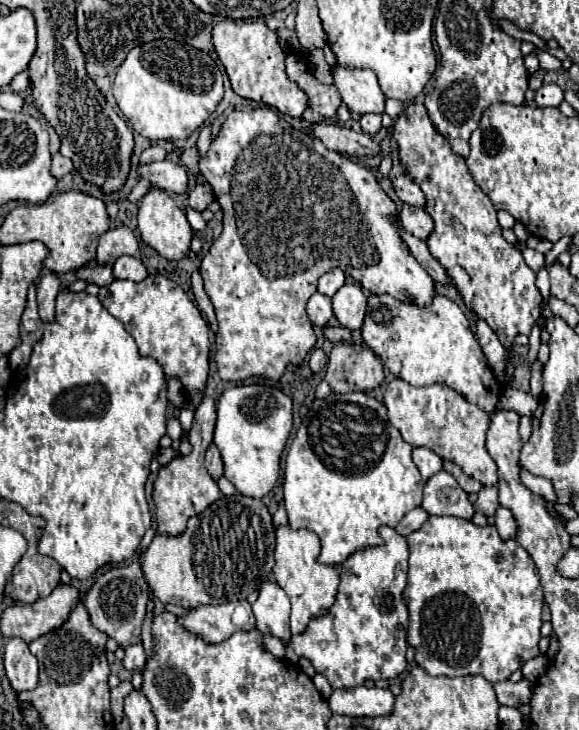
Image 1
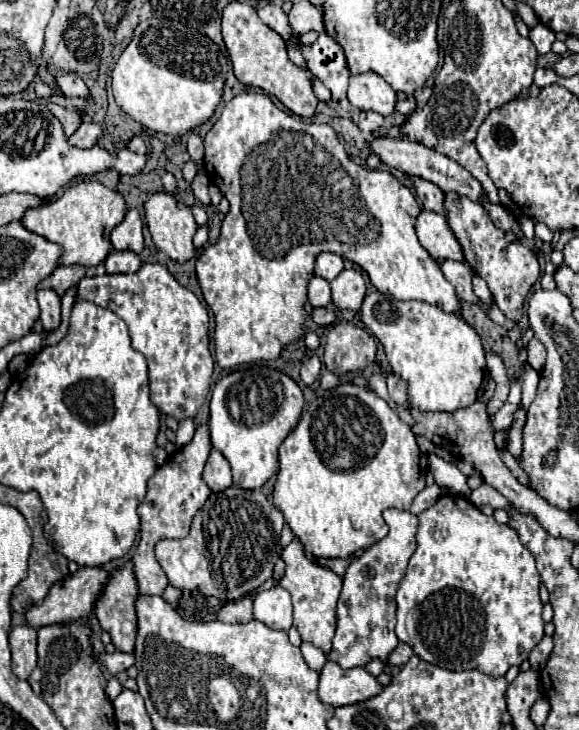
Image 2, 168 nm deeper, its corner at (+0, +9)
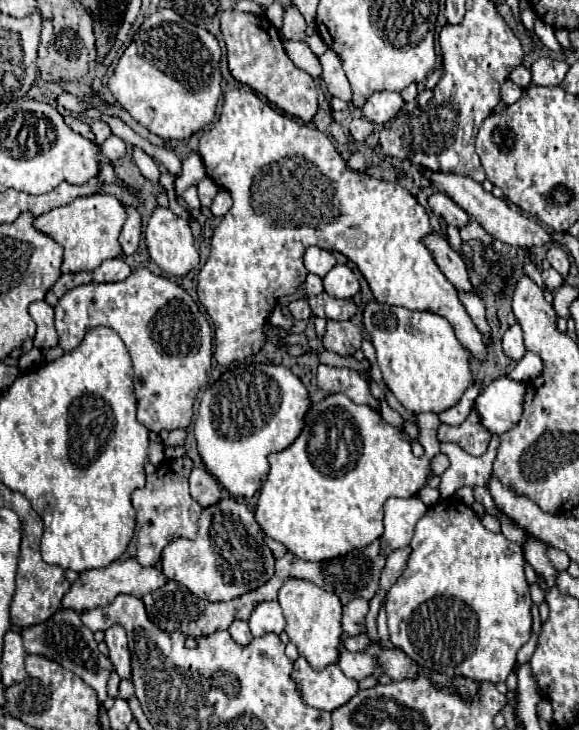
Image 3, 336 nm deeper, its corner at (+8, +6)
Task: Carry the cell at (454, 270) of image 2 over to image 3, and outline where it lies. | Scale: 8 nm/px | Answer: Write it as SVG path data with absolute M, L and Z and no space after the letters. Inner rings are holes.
M459 293L459 299L465 305L465 309L467 309L469 317L473 319L473 323L477 325L477 329L483 333L483 337L489 339L489 323L485 319L485 305L483 305L481 297L475 295L475 293Z

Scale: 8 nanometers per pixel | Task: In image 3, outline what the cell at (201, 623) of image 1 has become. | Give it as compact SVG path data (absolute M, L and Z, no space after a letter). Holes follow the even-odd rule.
M233 621L233 625L229 627L231 637L239 643L239 645L249 645L253 641L253 635L249 631L249 625L245 621Z

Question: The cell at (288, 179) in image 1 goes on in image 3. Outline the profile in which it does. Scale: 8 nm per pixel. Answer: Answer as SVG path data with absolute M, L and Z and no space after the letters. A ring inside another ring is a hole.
M245 85L225 93L221 117L201 135L199 153L205 163L207 177L227 189L233 197L233 207L213 233L211 257L199 271L197 285L199 301L205 305L215 325L215 359L219 365L243 361L263 347L263 327L273 307L283 295L293 293L307 277L303 253L311 245L339 251L349 257L361 269L379 303L411 311L431 311L445 317L455 329L461 345L477 361L485 361L487 347L483 343L483 335L463 309L457 289L443 275L431 251L423 243L423 239L433 231L429 215L405 187L347 169L335 145L319 129L275 111Z

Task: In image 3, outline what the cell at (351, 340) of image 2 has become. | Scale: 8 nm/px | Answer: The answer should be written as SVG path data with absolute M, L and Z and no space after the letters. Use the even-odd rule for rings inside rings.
M327 321L323 333L323 347L339 355L353 355L363 341L363 333L351 321Z

